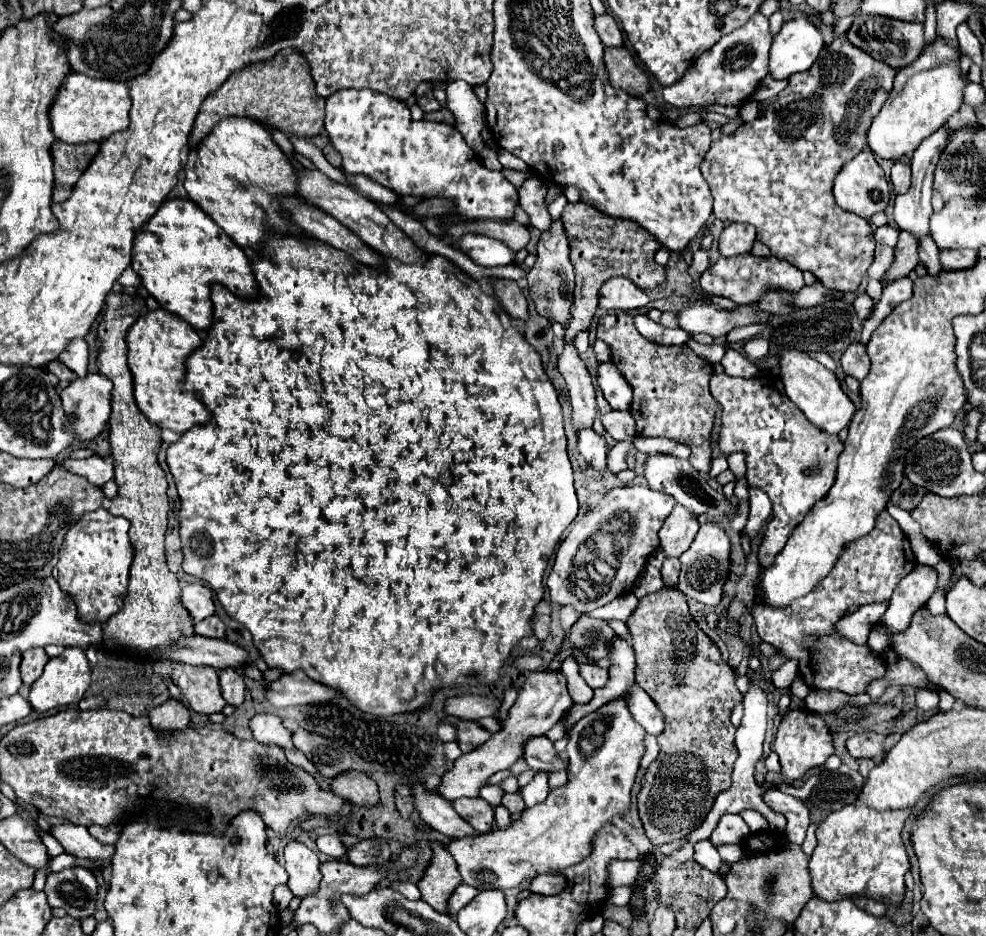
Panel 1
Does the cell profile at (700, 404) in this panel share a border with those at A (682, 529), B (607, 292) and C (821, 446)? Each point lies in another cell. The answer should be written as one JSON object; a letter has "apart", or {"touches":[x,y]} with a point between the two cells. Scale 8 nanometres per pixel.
{"A":"apart","B":{"touches":[615,310]},"C":{"touches":[709,386]}}

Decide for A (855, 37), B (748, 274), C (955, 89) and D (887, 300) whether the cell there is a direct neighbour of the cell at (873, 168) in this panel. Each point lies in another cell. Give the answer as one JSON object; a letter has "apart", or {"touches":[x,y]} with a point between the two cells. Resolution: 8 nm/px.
{"A":"apart","B":"apart","C":{"touches":[871,152]},"D":"apart"}

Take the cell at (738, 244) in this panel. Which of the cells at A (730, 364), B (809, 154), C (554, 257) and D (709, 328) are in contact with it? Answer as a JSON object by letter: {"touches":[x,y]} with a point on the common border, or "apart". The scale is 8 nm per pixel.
{"A":"apart","B":{"touches":[745,223]},"C":"apart","D":"apart"}

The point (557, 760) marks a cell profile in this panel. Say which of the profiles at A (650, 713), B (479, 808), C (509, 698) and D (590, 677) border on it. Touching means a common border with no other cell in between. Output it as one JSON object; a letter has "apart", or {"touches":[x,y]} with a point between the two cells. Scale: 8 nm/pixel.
{"A":"apart","B":"apart","C":"apart","D":"apart"}

